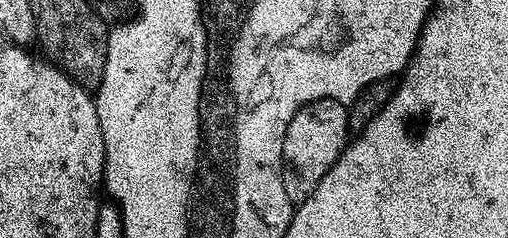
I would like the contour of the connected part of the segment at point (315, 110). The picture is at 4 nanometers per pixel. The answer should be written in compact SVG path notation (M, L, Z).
M319 97L316 102L302 106L293 120L289 120L287 131L291 134L291 191L287 195L292 204L304 202L313 196L313 188L321 184L325 172L337 164L341 152L347 147L347 110L348 107L336 98Z

